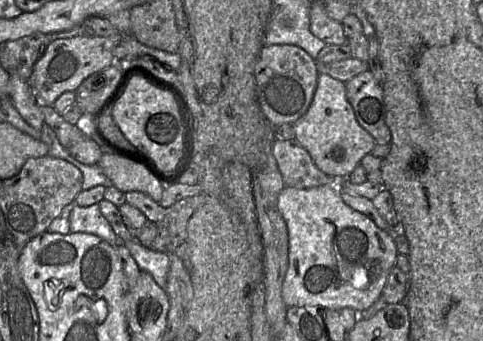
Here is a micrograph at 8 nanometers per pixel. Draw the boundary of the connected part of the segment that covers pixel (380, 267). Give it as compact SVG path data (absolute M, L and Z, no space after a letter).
M337 181L311 188L285 186L278 197L278 210L288 231L288 269L281 292L287 308L309 306L340 311L348 307L360 313L382 296L398 256L394 236L377 227L364 214L349 207L341 198Z

